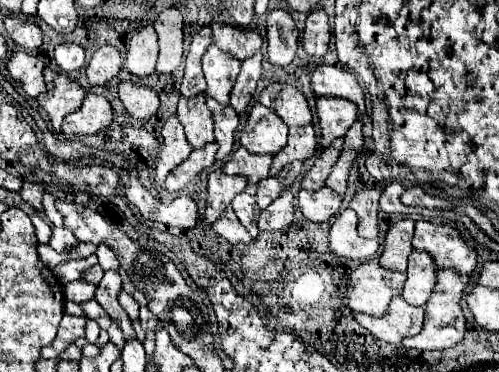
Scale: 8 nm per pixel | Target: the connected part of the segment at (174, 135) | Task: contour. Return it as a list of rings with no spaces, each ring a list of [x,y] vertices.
[[[175,115],[165,121],[163,131],[161,131],[161,137],[163,137],[163,145],[165,147],[159,151],[157,161],[155,161],[155,181],[159,185],[163,185],[167,173],[175,165],[183,163],[189,157],[189,153],[193,151],[191,145],[187,143],[187,139],[185,139],[185,131],[183,131],[183,127],[177,121]]]

